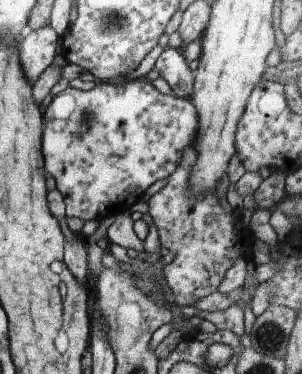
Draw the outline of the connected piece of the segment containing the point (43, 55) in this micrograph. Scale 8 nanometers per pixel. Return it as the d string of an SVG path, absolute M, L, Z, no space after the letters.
M51 24L28 30L17 44L20 64L25 78L33 82L43 74L43 70L52 64L57 56L57 45L61 37Z

